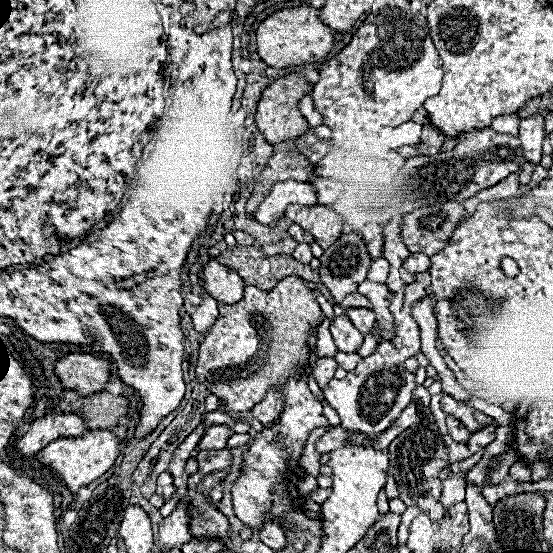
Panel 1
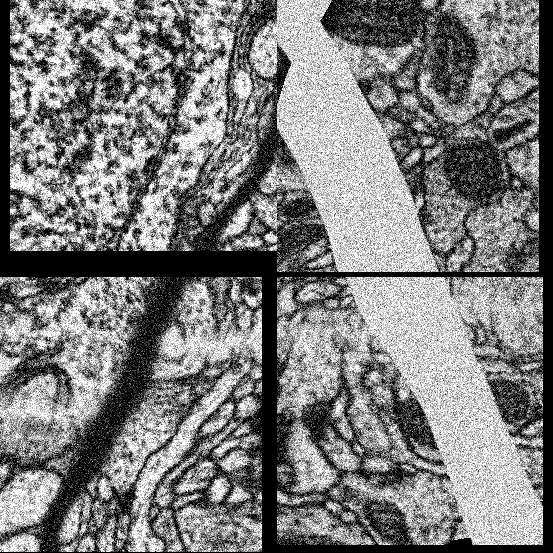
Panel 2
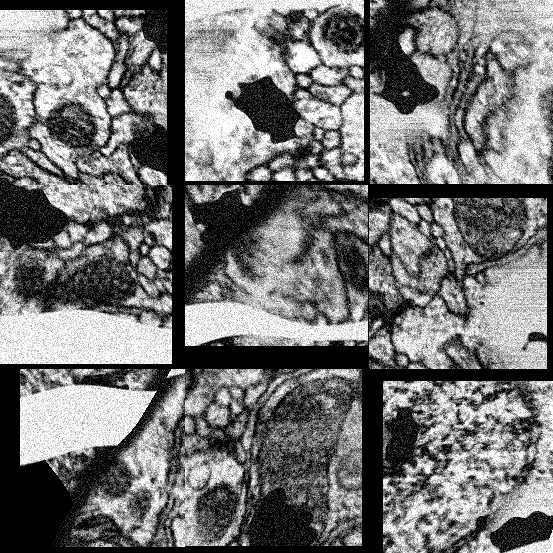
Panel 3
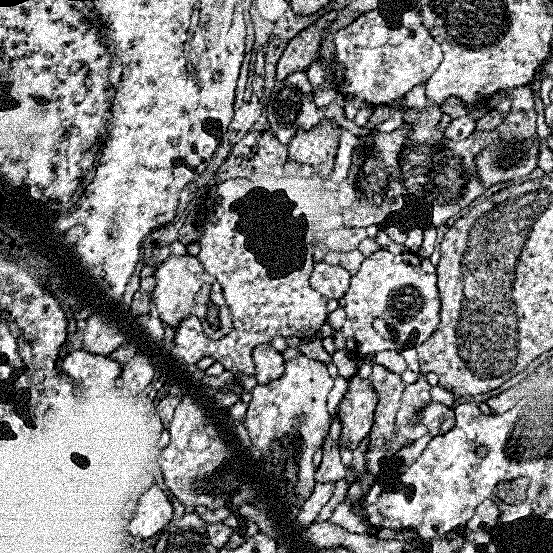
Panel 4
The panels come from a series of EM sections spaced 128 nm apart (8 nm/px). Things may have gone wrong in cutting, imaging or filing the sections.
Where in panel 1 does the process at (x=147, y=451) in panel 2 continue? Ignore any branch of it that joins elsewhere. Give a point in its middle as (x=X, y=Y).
(x=210, y=462)

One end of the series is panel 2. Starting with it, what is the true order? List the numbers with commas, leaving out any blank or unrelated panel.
2, 1, 3, 4

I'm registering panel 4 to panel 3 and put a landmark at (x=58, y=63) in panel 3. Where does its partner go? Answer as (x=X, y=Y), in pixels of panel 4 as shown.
(x=274, y=410)

